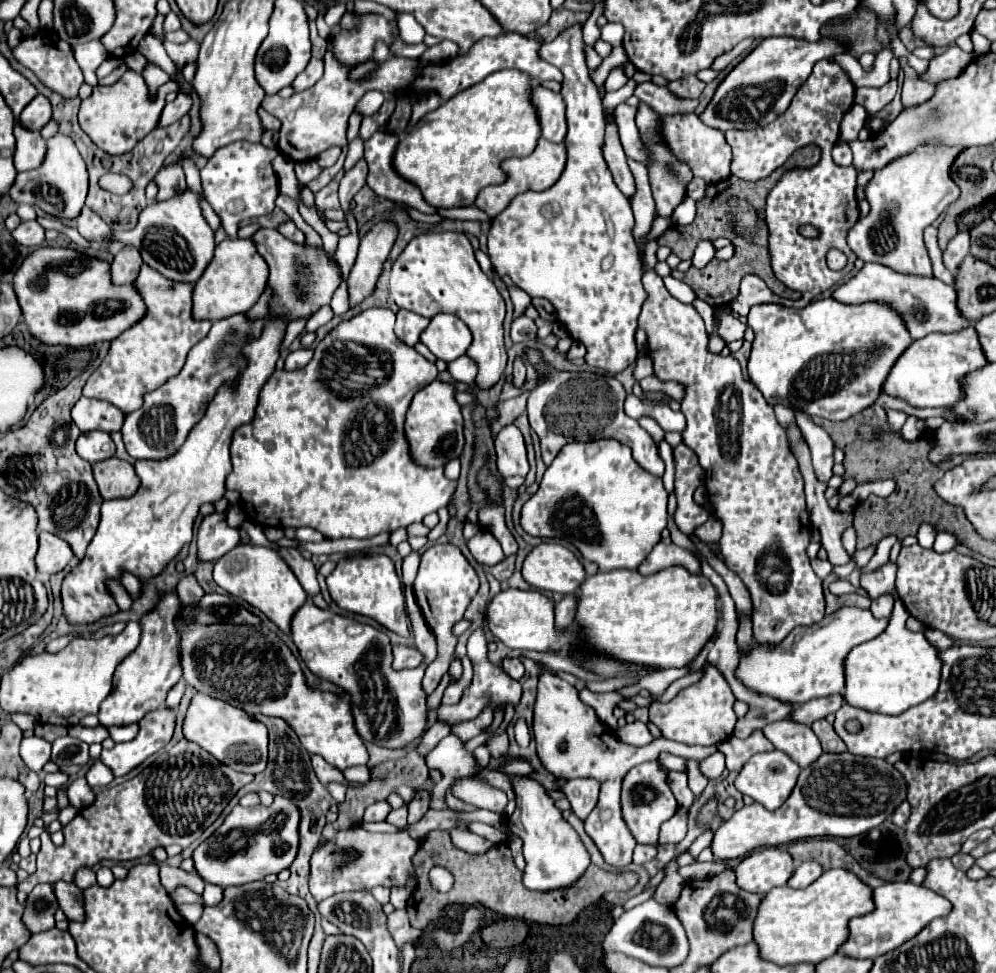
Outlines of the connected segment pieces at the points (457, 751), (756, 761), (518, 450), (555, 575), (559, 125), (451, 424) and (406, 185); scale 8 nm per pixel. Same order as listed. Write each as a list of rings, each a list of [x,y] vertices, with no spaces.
[[[455,734],[445,736],[445,738],[443,738],[443,740],[441,740],[441,742],[427,754],[425,762],[427,762],[429,770],[437,770],[437,772],[441,772],[441,782],[438,782],[435,785],[429,803],[429,807],[436,810],[449,809],[445,802],[447,788],[449,788],[455,780],[459,780],[459,778],[469,778],[471,774],[477,774],[477,768],[473,768],[473,764],[479,764],[479,762],[475,762],[475,756],[473,756],[473,754],[471,754],[471,758],[469,758],[469,750],[465,750],[465,742],[463,742],[461,738],[457,738]]]
[[[781,750],[763,752],[763,754],[755,754],[749,758],[749,762],[743,766],[743,770],[735,778],[735,788],[741,794],[751,796],[755,802],[763,804],[767,810],[777,810],[789,798],[799,772],[801,768],[785,752]]]
[[[515,424],[505,426],[497,438],[495,438],[495,450],[497,450],[497,468],[503,478],[509,476],[527,476],[529,462],[527,462],[527,450],[523,442],[523,434]]]
[[[555,542],[535,546],[523,562],[523,578],[539,590],[573,594],[585,576],[585,568],[577,556]]]
[[[543,86],[533,88],[533,104],[537,106],[543,138],[549,142],[563,142],[567,134],[567,122],[565,122],[565,102],[561,94],[551,92]]]
[[[433,380],[429,386],[419,390],[407,412],[405,432],[411,446],[411,454],[421,466],[437,468],[457,458],[463,452],[465,438],[463,438],[461,406],[455,400],[455,386],[449,382]]]
[[[377,132],[365,140],[365,162],[369,166],[367,186],[381,198],[405,202],[425,214],[435,214],[437,210],[425,202],[421,190],[395,172],[393,154],[397,144],[399,136],[391,132]]]

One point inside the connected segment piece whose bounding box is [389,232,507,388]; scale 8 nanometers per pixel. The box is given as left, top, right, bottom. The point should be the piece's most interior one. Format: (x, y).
(436, 273)

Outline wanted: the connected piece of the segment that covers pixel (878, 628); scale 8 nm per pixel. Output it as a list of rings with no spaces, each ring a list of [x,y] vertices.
[[[843,606],[813,626],[795,628],[775,648],[761,648],[757,646],[757,642],[753,642],[751,654],[741,656],[737,676],[747,688],[791,704],[805,704],[813,698],[843,692],[845,656],[855,646],[877,638],[887,628],[887,624],[889,620],[879,620],[869,610],[857,606]]]

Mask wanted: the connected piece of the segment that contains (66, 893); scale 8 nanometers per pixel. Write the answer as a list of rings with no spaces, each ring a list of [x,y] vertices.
[[[57,882],[55,884],[55,896],[59,900],[61,910],[65,912],[65,916],[73,922],[81,922],[85,920],[85,910],[83,910],[83,890],[75,884],[65,884],[65,882]]]

